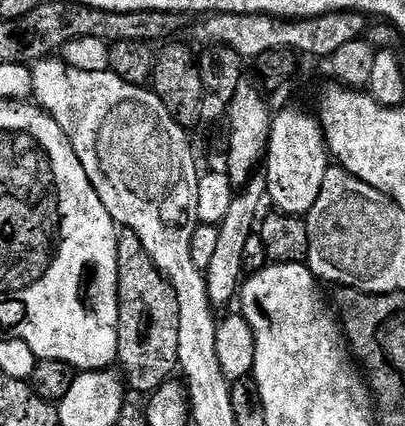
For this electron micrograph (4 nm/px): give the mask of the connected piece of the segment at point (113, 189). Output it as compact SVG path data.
M61 58L38 60L31 69L32 99L38 100L36 103L39 105L40 111L57 123L59 130L68 140L75 158L83 166L89 184L93 187L93 193L99 198L101 209L108 214L114 225L121 227L122 224L125 227L123 229L134 234L140 251L150 257L154 267L165 277L165 281L170 284L171 290L174 291L174 298L178 300L179 308L178 358L180 363L183 368L189 372L194 372L197 376L207 375L209 367L212 366L213 368L217 364L216 332L218 321L213 320L215 309L209 302L207 286L205 285L205 272L202 269L197 269L197 264L193 261L195 244L179 244L179 242L195 242L195 240L179 238L177 232L159 224L159 216L157 216L155 206L143 208L141 202L135 198L137 174L139 172L147 174L147 170L159 170L167 152L174 152L171 150L171 145L175 143L174 137L169 137L165 133L166 121L163 119L158 105L151 102L150 93L144 87L129 85L111 71L81 72L78 68L73 68L70 64L65 63Z

